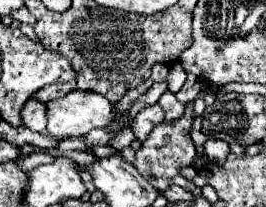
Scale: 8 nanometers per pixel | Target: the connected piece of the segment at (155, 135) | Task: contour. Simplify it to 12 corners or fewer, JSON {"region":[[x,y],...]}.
{"region":[[193,106],[175,124],[159,124],[133,166],[165,190],[195,160]]}

